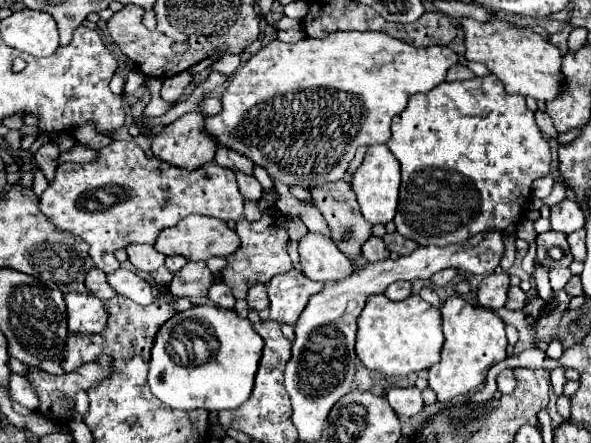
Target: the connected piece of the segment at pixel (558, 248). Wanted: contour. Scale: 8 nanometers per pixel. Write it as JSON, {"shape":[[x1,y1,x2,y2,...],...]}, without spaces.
{"shape":[[556,231,542,233,542,235,538,235,536,245,538,245,536,261,546,265,548,269,568,267,572,263,570,247,568,247,568,241,566,241,564,233,556,233]]}

